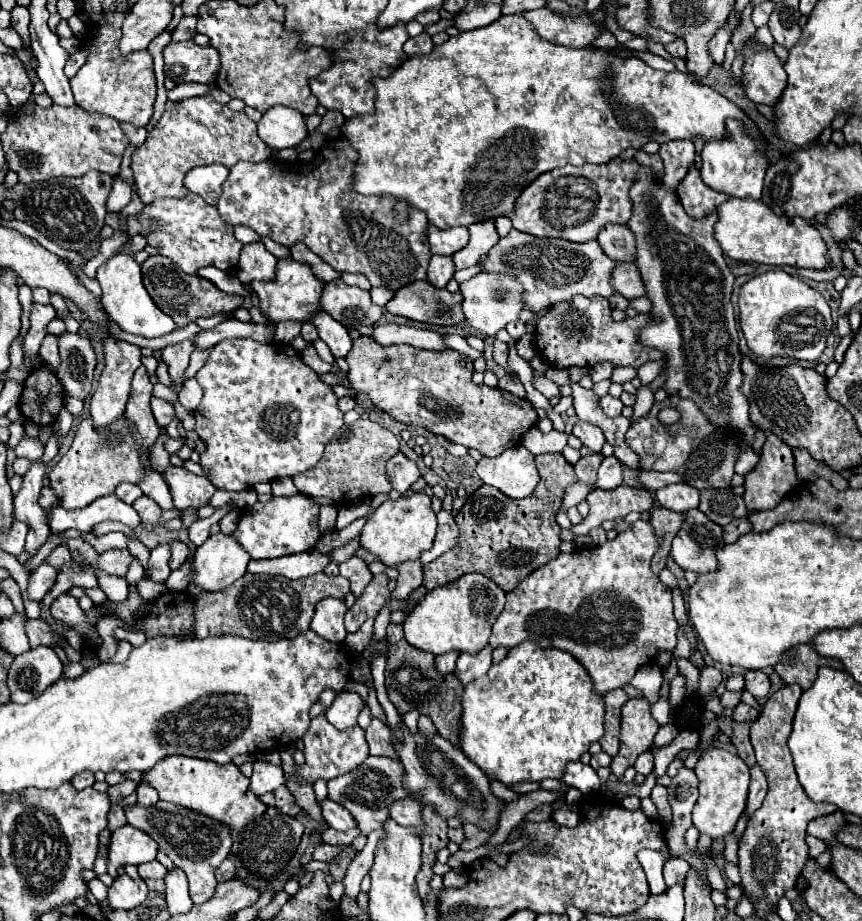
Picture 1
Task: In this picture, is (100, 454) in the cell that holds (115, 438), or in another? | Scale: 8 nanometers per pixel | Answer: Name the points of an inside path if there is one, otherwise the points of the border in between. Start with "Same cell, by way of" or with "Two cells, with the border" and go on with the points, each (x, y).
Same cell, by way of (109, 447)

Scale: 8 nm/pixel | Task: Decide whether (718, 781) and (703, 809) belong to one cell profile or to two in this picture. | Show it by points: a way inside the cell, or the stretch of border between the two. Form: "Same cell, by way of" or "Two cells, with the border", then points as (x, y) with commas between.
Same cell, by way of (712, 794)

